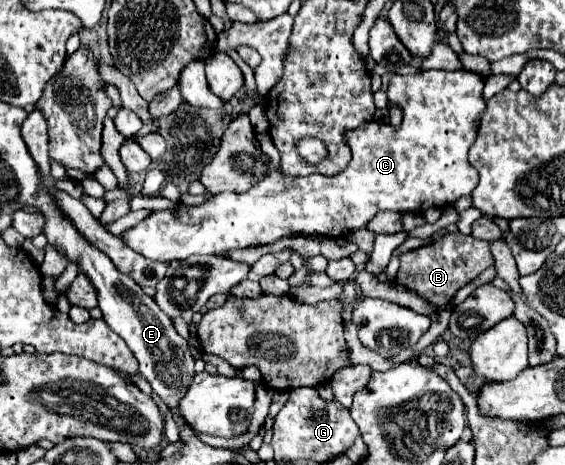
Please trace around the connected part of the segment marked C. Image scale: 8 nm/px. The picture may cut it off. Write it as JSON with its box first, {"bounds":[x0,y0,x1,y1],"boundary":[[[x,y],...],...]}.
{"bounds":[120,70,486,262],"boundary":[[[424,70],[412,76],[394,76],[386,94],[388,104],[396,104],[402,110],[402,126],[394,132],[392,126],[370,120],[362,126],[348,130],[344,134],[346,144],[350,146],[352,158],[348,166],[334,174],[310,174],[304,178],[290,178],[280,174],[280,156],[276,146],[266,134],[258,134],[258,142],[262,150],[272,158],[270,176],[262,182],[254,184],[250,190],[236,194],[236,192],[222,192],[210,196],[200,206],[184,206],[180,204],[178,210],[160,210],[152,212],[146,220],[128,228],[120,238],[126,246],[134,252],[146,256],[148,260],[158,262],[172,262],[182,260],[192,254],[222,254],[234,248],[248,248],[248,246],[264,246],[274,244],[282,236],[290,234],[324,234],[330,238],[338,238],[342,234],[350,234],[358,228],[364,228],[370,218],[374,218],[380,210],[396,210],[396,212],[414,212],[426,208],[442,208],[452,204],[460,196],[468,196],[474,186],[478,184],[478,172],[468,162],[468,150],[476,138],[476,122],[482,116],[486,106],[482,98],[484,78],[470,70]]]}

